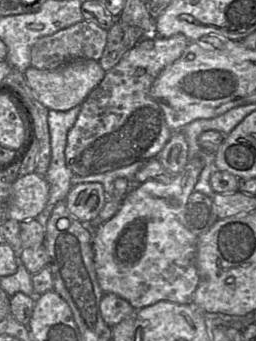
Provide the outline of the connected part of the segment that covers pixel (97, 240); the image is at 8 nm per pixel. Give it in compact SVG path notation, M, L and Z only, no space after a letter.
M208 152L189 160L185 168L169 183L148 180L135 184L126 194L118 212L108 221L93 229L94 265L98 284L104 293L114 293L138 310L158 301L193 304L193 293L198 285L196 267L198 237L185 226L186 205L209 159Z

